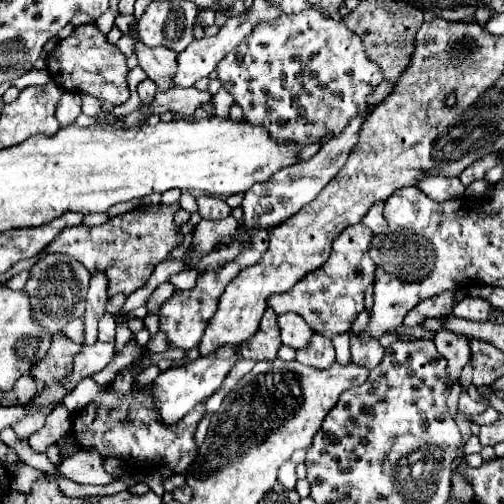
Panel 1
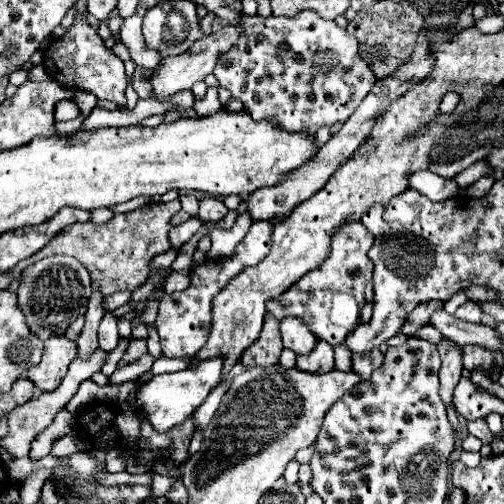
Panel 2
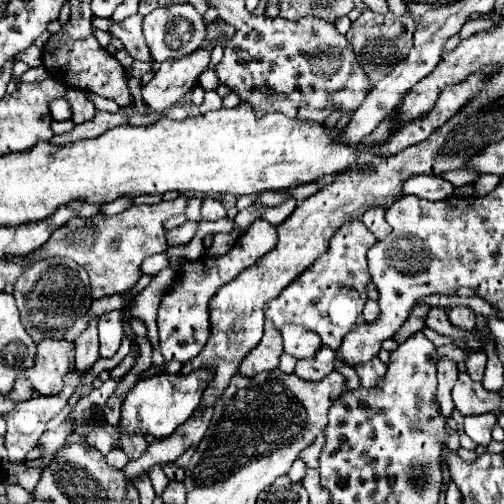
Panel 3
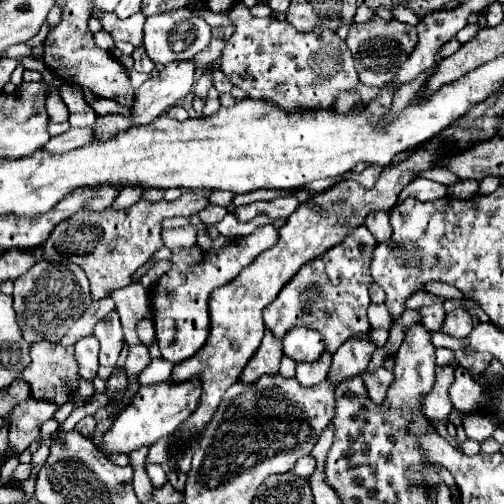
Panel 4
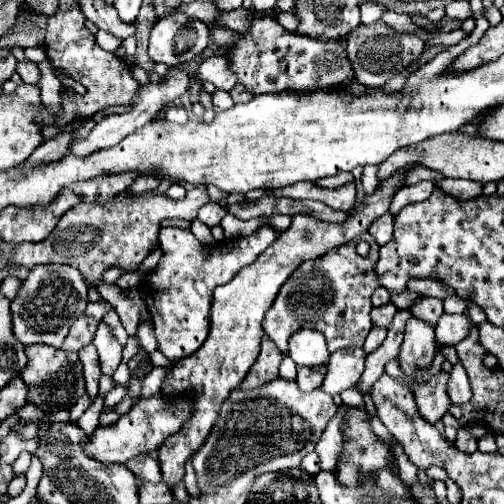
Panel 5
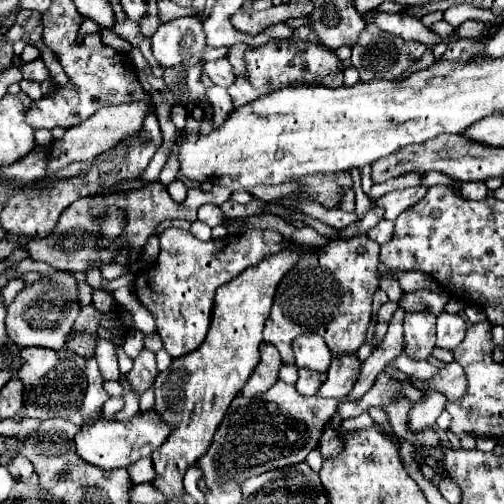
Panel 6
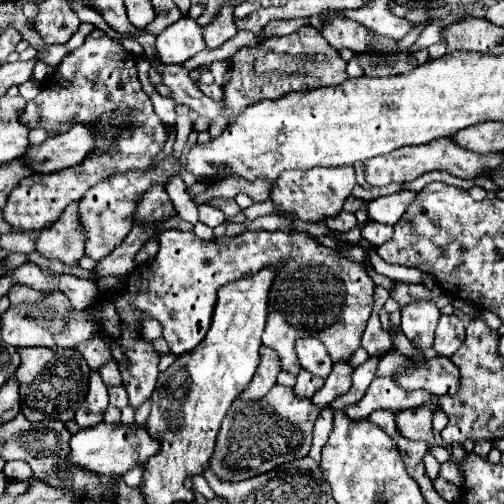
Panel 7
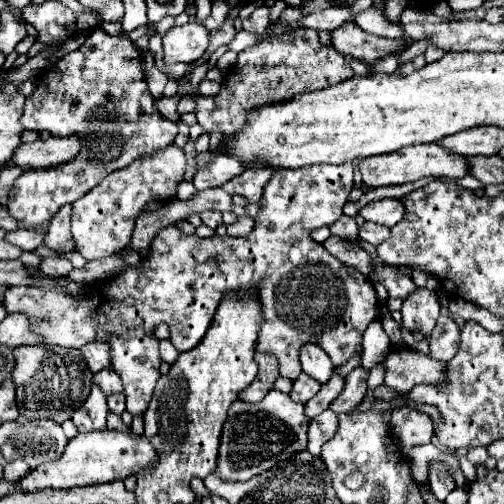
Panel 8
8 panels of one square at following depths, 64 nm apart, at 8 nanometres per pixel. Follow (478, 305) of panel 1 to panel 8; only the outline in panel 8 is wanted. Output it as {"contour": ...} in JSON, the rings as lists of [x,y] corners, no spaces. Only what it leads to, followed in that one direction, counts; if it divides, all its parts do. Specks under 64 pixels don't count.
{"contour":[[[440,316],[430,336],[430,358],[448,362],[458,352],[460,328],[450,316]]]}

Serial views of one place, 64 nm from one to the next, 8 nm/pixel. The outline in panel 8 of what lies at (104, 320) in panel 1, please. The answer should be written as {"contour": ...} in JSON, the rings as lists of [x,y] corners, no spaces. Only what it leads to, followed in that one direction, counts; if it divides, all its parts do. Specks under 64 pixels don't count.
{"contour":[[[112,366],[100,370],[98,374],[94,374],[92,380],[94,380],[94,384],[96,384],[98,388],[102,388],[102,392],[104,392],[106,396],[110,396],[110,394],[120,394],[120,392],[124,390],[122,380],[120,380],[118,372],[116,372]]]}

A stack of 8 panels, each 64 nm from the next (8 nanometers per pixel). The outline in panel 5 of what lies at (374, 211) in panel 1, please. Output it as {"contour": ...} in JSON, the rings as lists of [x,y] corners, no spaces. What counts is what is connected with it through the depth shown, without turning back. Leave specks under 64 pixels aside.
{"contour":[[[384,214],[370,226],[368,232],[378,244],[386,244],[388,240],[392,240],[392,224],[394,224],[394,218],[390,214]]]}

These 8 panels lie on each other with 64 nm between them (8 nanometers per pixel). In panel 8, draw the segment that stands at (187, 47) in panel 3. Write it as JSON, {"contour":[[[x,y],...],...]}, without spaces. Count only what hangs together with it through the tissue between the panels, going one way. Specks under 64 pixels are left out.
{"contour":[[[188,22],[180,28],[172,28],[164,38],[164,62],[166,64],[192,64],[208,50],[208,30],[198,22]]]}

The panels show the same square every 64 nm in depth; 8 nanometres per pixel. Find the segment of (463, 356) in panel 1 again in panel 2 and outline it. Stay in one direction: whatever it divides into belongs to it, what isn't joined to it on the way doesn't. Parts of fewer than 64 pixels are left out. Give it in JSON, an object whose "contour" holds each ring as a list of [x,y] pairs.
{"contour":[[[442,340],[438,342],[438,352],[440,352],[440,398],[444,400],[446,406],[452,404],[452,392],[454,386],[460,380],[460,372],[462,372],[462,354],[460,354],[460,346],[454,344],[452,340]]]}

